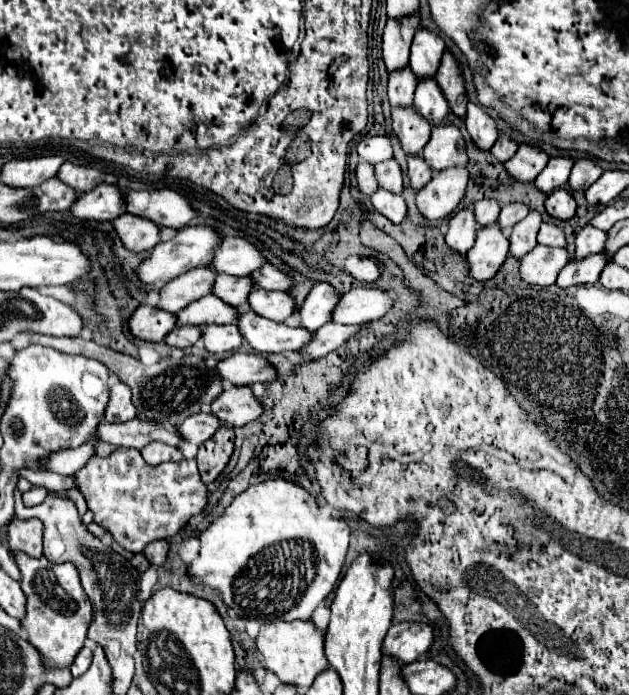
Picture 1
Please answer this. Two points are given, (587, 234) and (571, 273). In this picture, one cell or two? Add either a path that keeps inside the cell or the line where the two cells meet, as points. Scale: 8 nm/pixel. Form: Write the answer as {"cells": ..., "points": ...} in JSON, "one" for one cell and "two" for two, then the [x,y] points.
{"cells":"two","points":[[571,257],[575,260],[581,260],[582,258],[589,257],[590,254],[595,254],[603,251]]}

